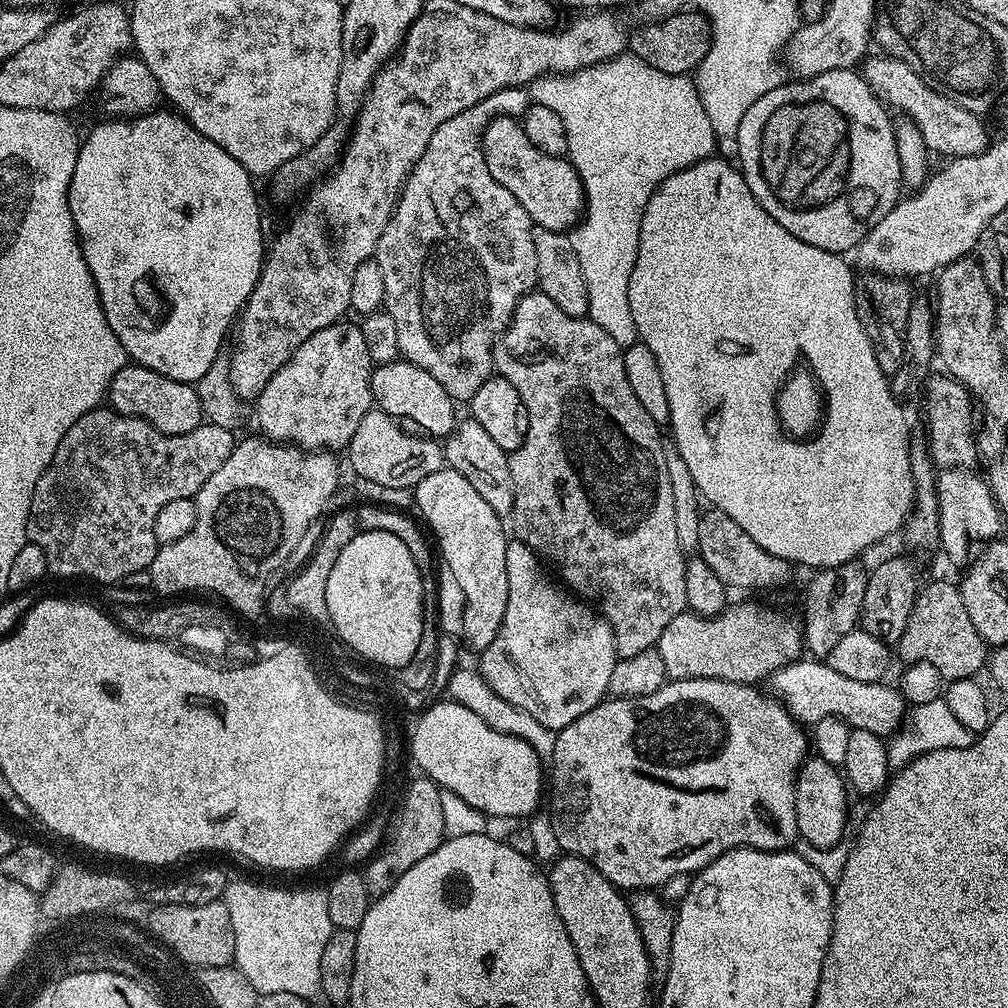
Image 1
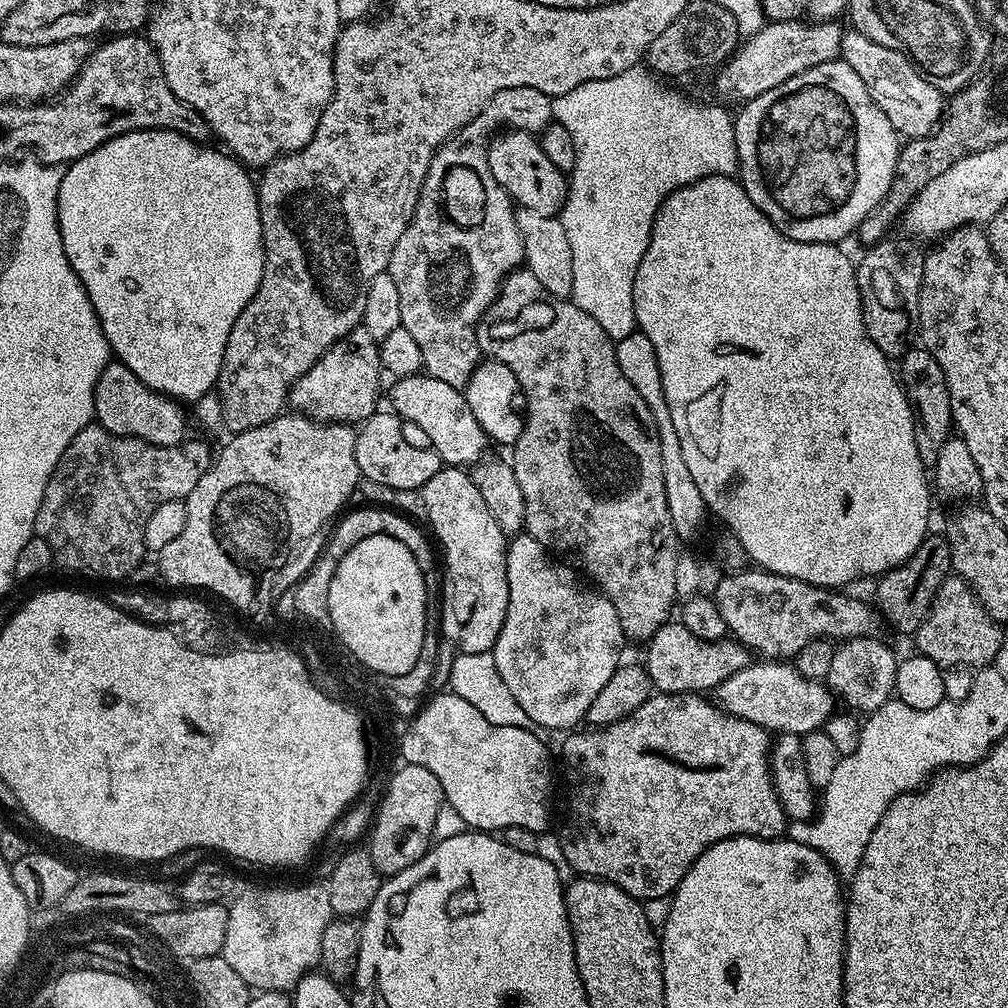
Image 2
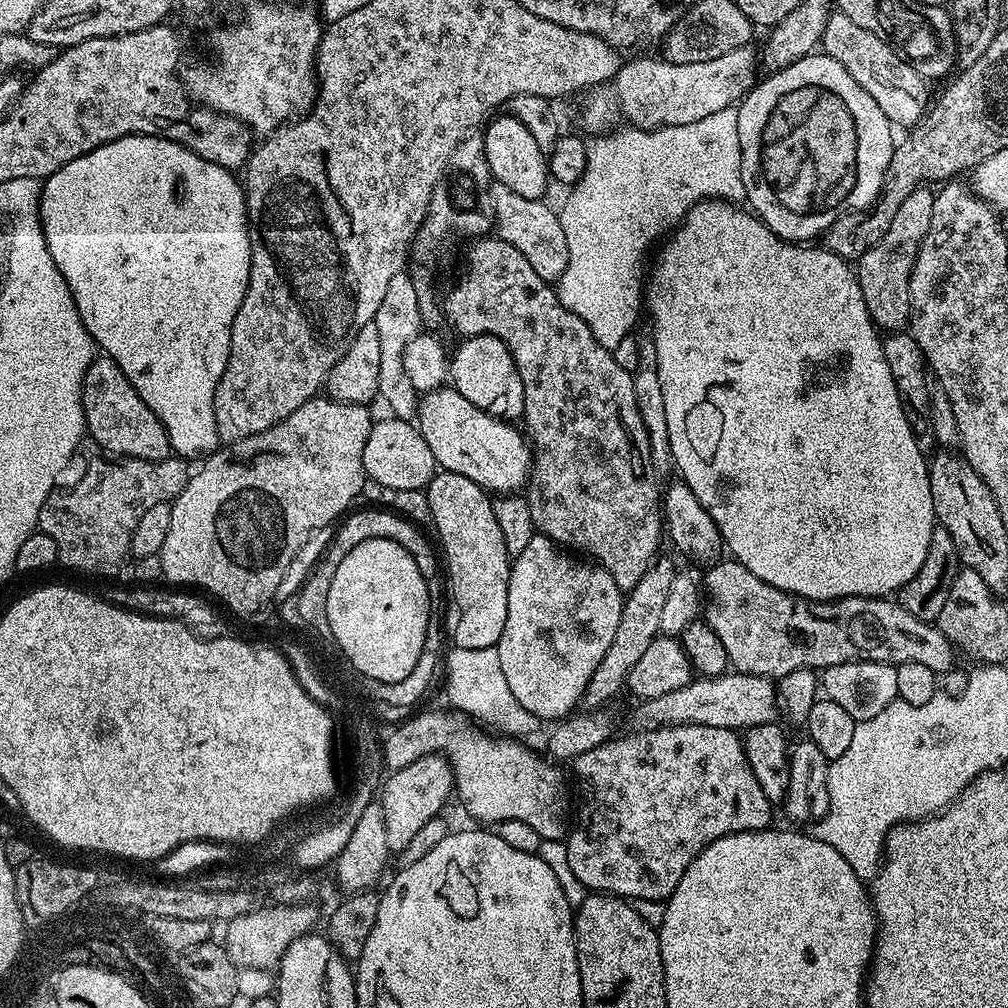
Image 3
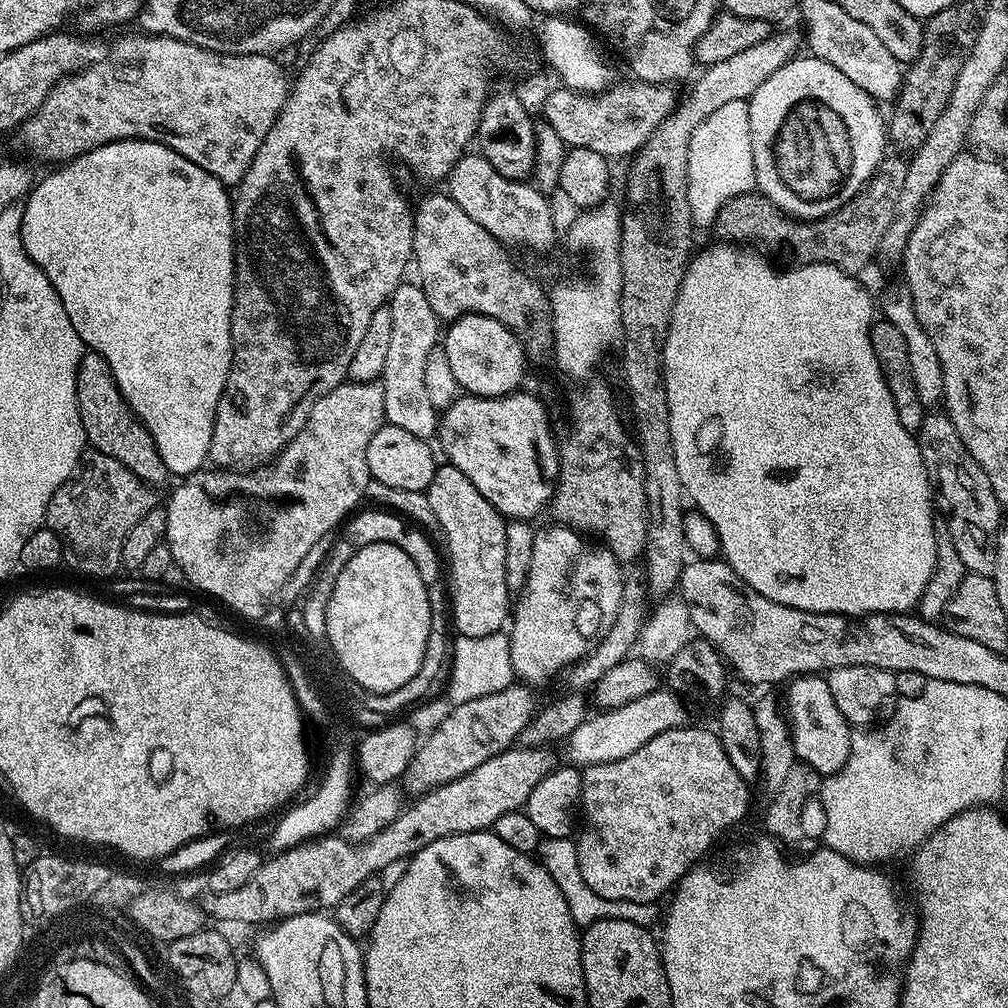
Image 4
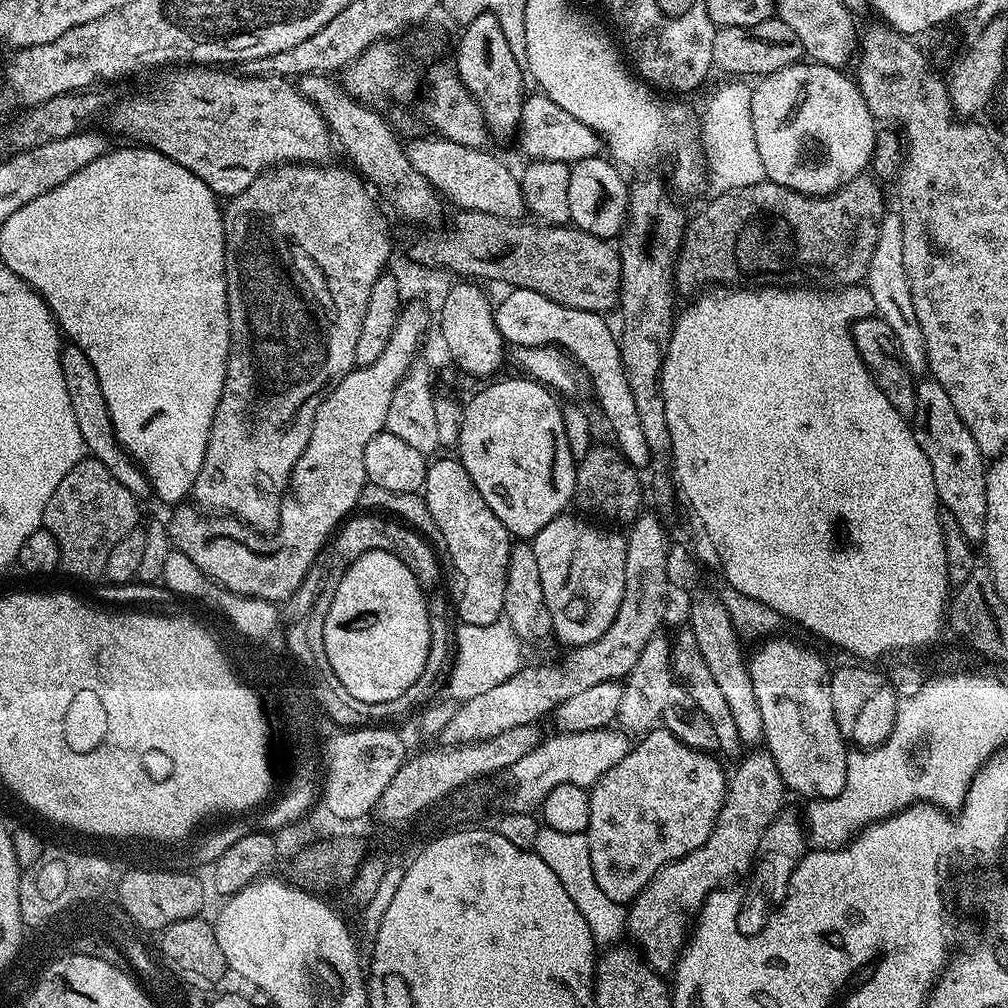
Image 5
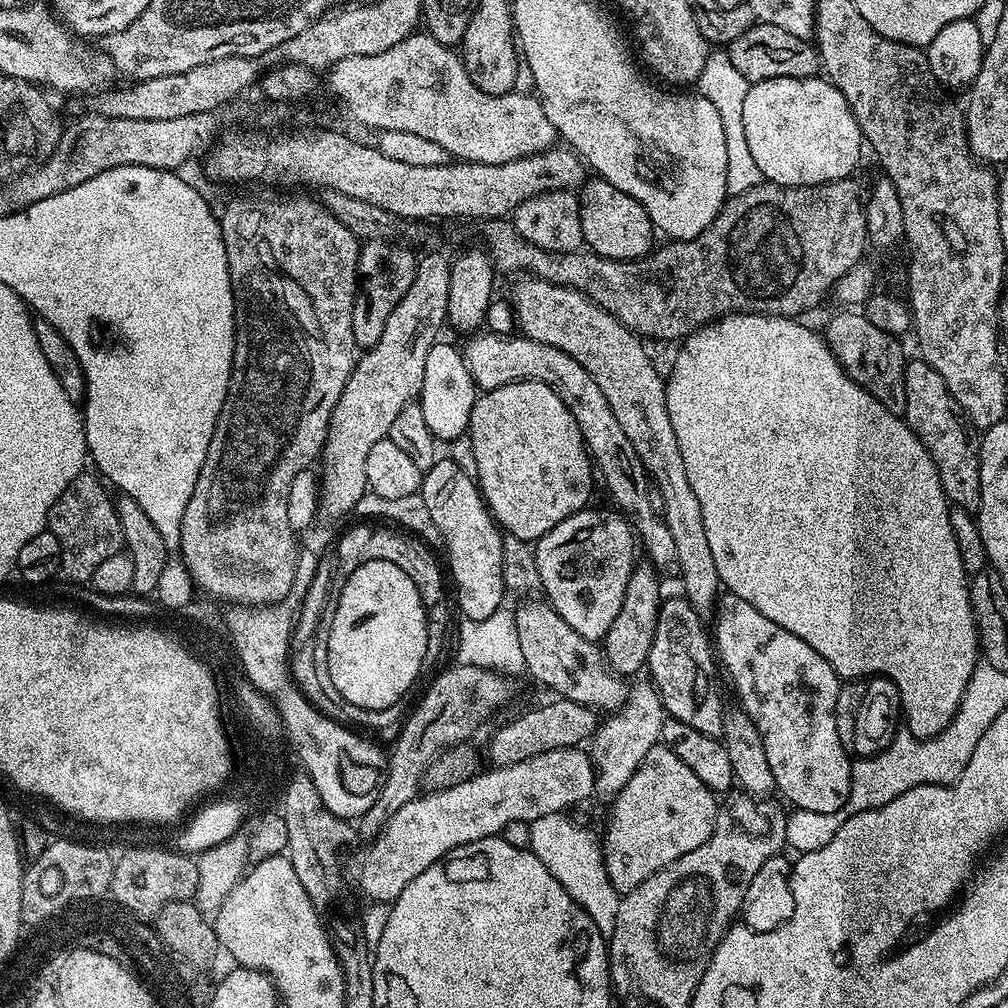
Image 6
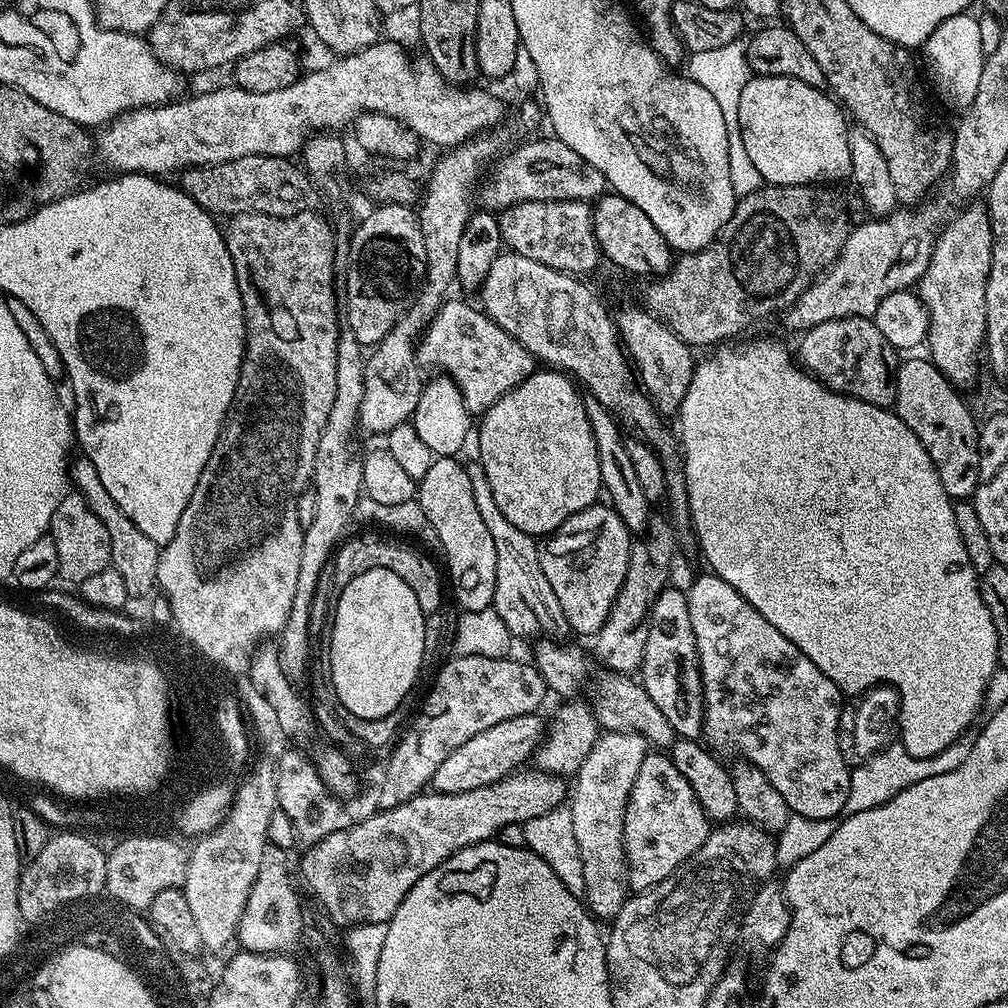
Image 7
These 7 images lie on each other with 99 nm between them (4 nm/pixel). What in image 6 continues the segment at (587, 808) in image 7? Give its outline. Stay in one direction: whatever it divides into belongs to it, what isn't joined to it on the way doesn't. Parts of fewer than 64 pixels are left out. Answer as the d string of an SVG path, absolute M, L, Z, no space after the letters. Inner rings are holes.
M633 683L629 687L626 702L605 719L608 720L605 724L603 721L597 727L590 741L592 767L596 769L597 797L615 797L616 793L622 790L622 786L626 786L634 770L638 770L642 758L646 758L646 754L650 754L650 750L661 743L660 731L665 719L664 704L652 683Z

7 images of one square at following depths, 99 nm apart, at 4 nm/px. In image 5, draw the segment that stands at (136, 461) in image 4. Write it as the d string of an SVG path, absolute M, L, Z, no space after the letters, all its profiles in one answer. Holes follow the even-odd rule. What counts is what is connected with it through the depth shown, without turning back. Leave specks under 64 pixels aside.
M71 342L61 347L60 365L62 379L66 381L66 394L70 394L70 407L74 409L74 418L78 422L78 430L82 433L82 442L91 459L102 462L102 466L106 466L106 470L110 470L110 474L114 474L114 478L118 478L118 482L122 482L122 486L126 486L126 490L130 490L130 494L134 494L137 501L144 502L147 496L153 495L152 484L144 469L116 440L106 402L102 398L102 390L98 386L98 374L94 374L94 366L90 366L86 354L82 354L82 350Z

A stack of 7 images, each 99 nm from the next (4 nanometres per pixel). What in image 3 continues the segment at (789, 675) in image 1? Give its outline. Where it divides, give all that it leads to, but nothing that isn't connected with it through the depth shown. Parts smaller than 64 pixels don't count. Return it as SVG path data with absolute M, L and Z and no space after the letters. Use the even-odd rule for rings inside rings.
M728 670L720 676L693 678L682 690L670 690L670 694L662 694L662 698L643 701L639 705L636 716L644 726L663 726L665 724L701 724L702 726L718 726L733 730L747 730L759 724L770 724L778 716L778 688L769 677L755 676L735 670Z

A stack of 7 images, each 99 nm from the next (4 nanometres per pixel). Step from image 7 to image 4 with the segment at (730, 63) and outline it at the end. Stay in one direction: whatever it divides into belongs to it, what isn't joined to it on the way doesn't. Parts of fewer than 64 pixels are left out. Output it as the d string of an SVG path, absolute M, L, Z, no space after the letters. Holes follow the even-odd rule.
M747 100L726 102L714 110L690 138L688 150L688 202L697 229L715 225L720 208L743 192L756 188L754 154L750 150L750 110Z

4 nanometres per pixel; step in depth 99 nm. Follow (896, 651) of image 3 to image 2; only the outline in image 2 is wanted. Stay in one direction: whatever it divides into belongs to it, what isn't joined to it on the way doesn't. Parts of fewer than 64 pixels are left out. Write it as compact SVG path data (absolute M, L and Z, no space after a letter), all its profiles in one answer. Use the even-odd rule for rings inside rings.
M741 570L731 574L721 575L721 580L716 584L714 599L718 613L726 622L729 633L739 640L749 653L758 655L768 662L788 662L802 650L804 646L810 646L815 640L827 640L829 642L843 642L853 640L856 636L877 635L882 628L882 620L877 609L871 603L863 604L852 596L843 596L840 590L819 588L813 584L802 582L798 578L786 578L782 574L752 570Z

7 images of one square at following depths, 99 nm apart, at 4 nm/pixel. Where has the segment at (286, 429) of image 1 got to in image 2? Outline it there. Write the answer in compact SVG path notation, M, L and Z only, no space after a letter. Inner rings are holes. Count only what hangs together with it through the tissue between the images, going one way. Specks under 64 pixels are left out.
M361 326L347 332L334 346L324 351L322 358L318 358L318 362L314 362L314 366L310 366L310 370L306 370L302 378L292 384L288 389L288 404L296 407L293 409L299 415L308 416L312 420L356 426L370 419L378 410L379 404L376 403L380 400L380 376L380 345L374 334Z

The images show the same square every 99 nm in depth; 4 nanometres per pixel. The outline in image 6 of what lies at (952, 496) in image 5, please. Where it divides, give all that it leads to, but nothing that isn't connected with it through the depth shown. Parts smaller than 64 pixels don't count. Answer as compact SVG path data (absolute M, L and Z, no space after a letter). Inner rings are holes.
M922 358L909 359L904 365L906 374L906 410L902 417L908 429L922 442L922 446L930 454L934 466L938 470L938 478L942 482L944 495L953 505L975 509L980 503L980 441L977 429L970 423L964 408L958 406L954 394L946 390L946 382L942 382L942 374L934 370Z

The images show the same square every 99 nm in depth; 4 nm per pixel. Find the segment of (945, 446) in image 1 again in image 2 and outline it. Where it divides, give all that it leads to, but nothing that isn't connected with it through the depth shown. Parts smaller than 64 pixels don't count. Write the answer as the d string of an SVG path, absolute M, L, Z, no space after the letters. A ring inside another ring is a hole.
M913 346L899 357L898 379L912 411L914 446L918 446L918 458L922 458L925 466L935 465L938 450L948 441L954 428L946 378L942 374L938 362L923 346Z

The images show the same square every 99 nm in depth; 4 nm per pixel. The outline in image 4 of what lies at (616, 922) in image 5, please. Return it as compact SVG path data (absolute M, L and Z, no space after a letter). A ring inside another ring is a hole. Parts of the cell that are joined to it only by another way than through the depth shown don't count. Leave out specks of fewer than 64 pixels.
M541 839L538 859L546 870L546 874L550 874L550 878L554 878L555 884L558 885L558 890L562 890L562 898L566 898L566 906L570 906L570 918L576 924L577 929L583 930L589 928L594 922L610 920L613 917L618 920L625 920L626 922L634 922L646 929L653 927L652 923L656 920L657 905L655 903L639 904L629 900L610 901L598 894L594 894L594 890L590 890L590 886L586 886L586 882L582 879L582 870L578 870L575 839Z

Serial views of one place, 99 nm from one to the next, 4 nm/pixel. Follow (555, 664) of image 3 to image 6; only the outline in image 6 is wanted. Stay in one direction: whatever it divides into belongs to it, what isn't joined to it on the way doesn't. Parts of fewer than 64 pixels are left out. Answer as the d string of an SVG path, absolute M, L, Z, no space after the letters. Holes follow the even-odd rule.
M589 506L576 512L570 518L558 522L554 530L535 541L538 584L544 587L543 595L552 609L566 621L580 636L593 642L603 641L604 635L610 630L610 624L622 609L623 594L626 593L627 580L634 565L637 563L638 544L634 539L634 528L619 511L607 512L604 508Z

